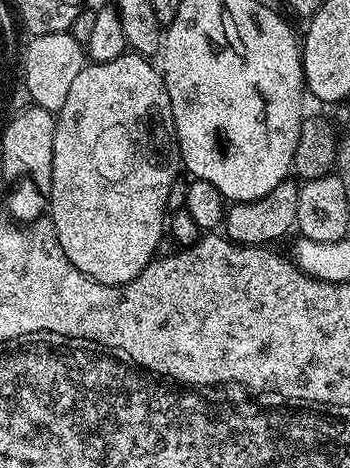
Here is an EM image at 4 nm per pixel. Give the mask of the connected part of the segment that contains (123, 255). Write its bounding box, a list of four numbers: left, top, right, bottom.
[48,51,180,285]

